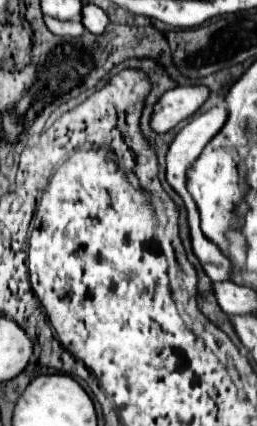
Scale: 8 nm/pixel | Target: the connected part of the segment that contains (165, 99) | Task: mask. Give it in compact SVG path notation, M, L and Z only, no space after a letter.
M177 86L167 90L153 106L151 130L157 134L171 130L181 120L195 114L207 96L209 90L205 86Z

